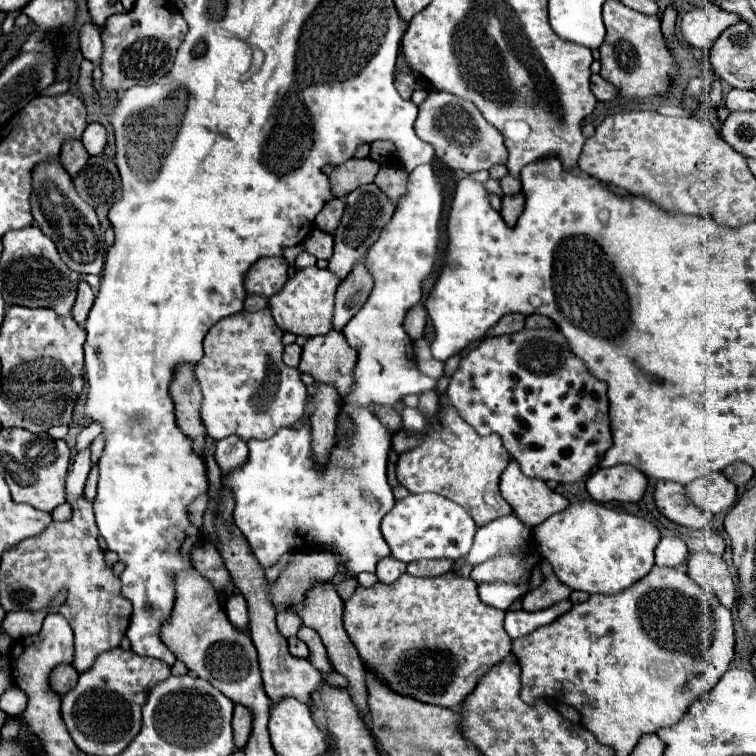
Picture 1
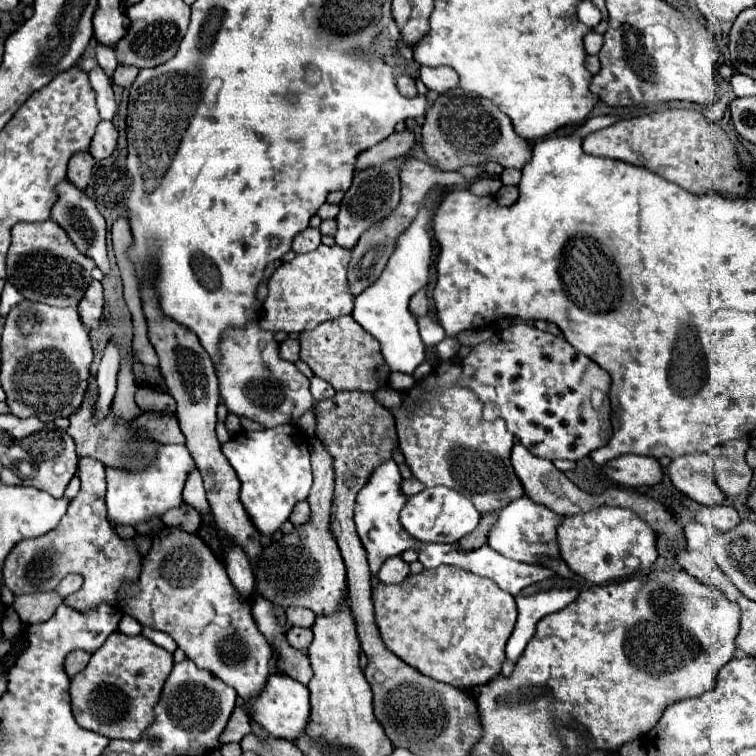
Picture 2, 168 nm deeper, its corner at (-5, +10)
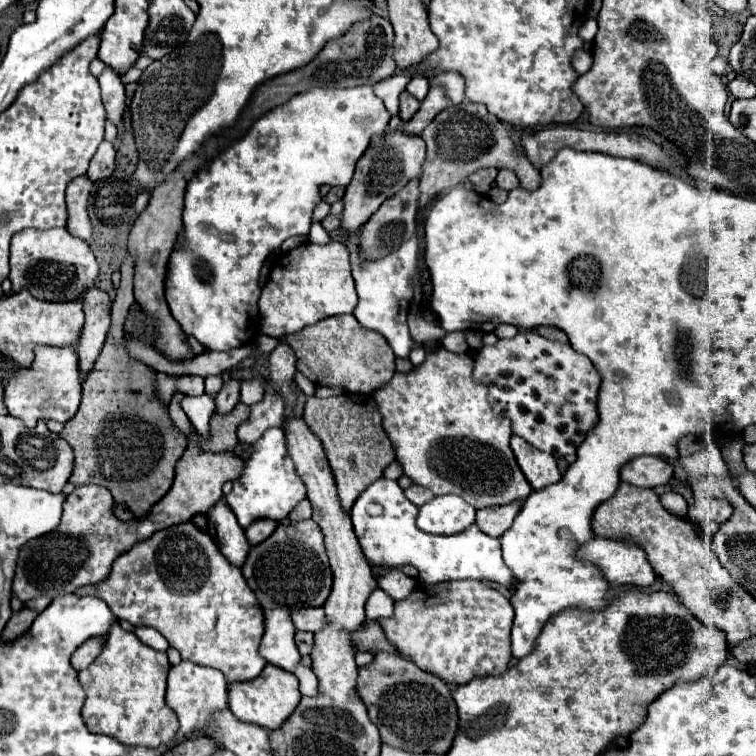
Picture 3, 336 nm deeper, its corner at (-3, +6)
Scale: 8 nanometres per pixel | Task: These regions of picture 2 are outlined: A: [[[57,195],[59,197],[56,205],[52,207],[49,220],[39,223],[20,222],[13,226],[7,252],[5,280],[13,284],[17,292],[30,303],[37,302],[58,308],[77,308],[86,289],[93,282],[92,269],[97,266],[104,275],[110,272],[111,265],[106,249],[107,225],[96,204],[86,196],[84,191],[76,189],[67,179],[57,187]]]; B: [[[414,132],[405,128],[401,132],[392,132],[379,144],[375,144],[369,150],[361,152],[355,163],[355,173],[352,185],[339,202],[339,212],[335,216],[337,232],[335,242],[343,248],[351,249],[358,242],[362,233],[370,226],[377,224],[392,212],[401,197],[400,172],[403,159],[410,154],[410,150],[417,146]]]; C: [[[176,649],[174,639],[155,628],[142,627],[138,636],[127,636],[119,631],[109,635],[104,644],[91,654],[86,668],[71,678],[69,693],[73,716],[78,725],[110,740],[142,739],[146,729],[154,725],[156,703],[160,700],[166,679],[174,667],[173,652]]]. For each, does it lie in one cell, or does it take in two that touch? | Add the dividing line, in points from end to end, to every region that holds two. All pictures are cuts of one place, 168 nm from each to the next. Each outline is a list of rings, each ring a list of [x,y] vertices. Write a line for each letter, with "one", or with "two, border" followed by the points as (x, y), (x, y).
A: two, border (50, 217), (72, 242), (96, 265)
B: two, border (403, 158), (401, 156), (392, 157), (379, 164), (370, 165), (355, 171)
C: two, border (141, 632), (145, 637), (172, 653)

